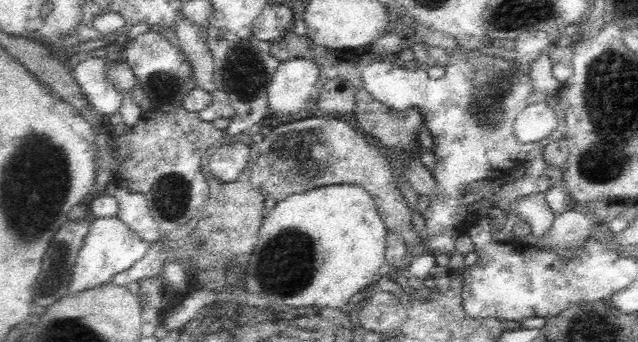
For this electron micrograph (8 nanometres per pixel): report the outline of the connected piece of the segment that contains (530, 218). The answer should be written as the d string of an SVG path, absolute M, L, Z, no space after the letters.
M539 191L517 199L511 211L530 225L534 236L540 237L550 231L555 218L555 213L548 207L545 192Z

